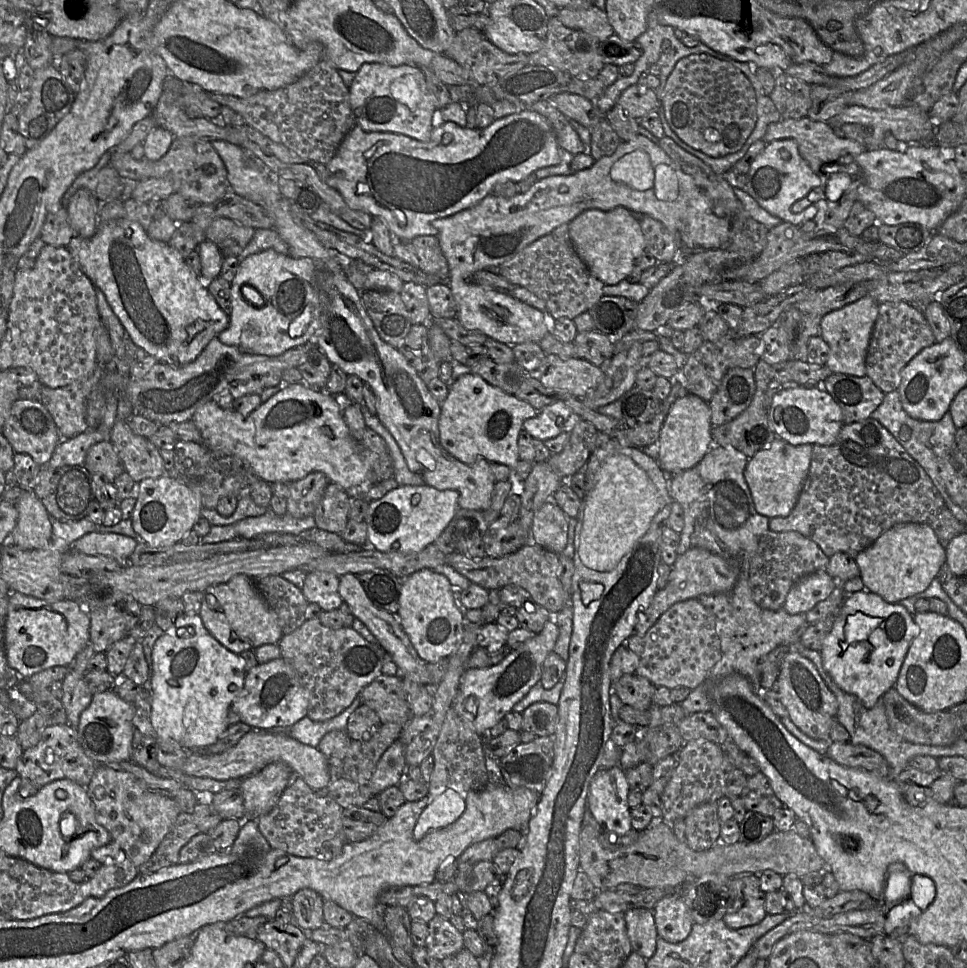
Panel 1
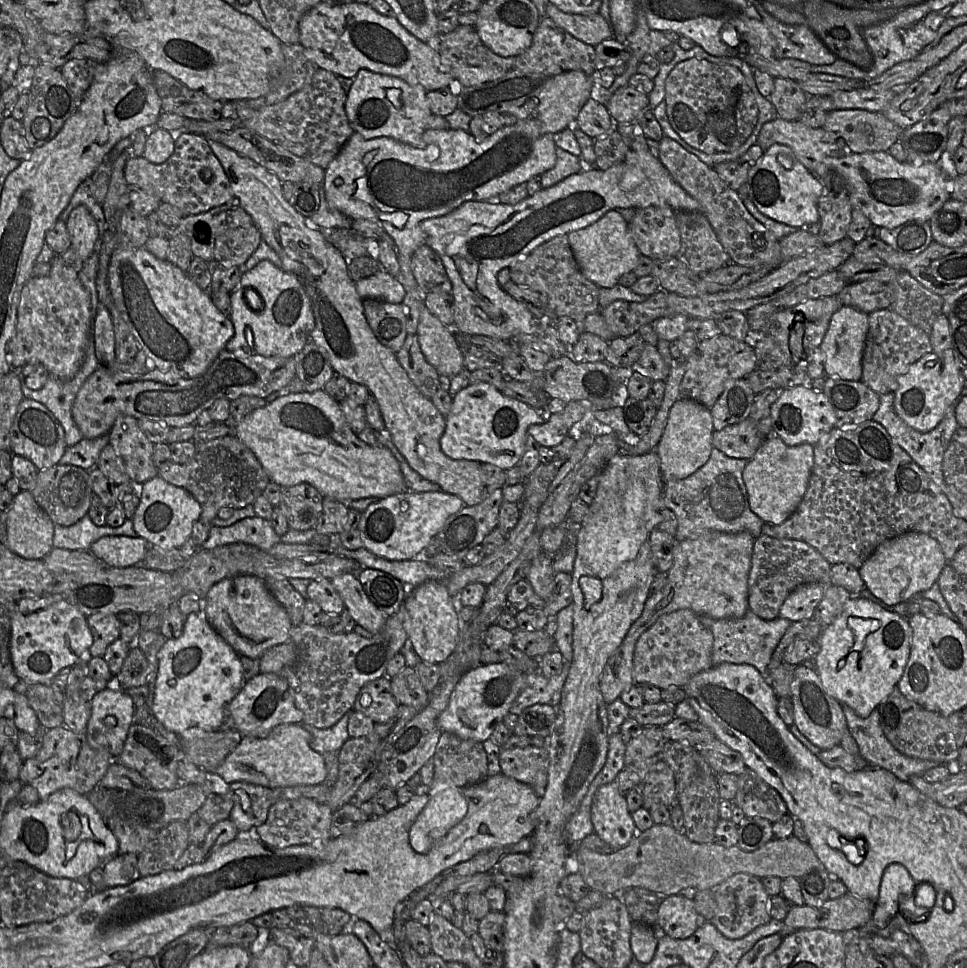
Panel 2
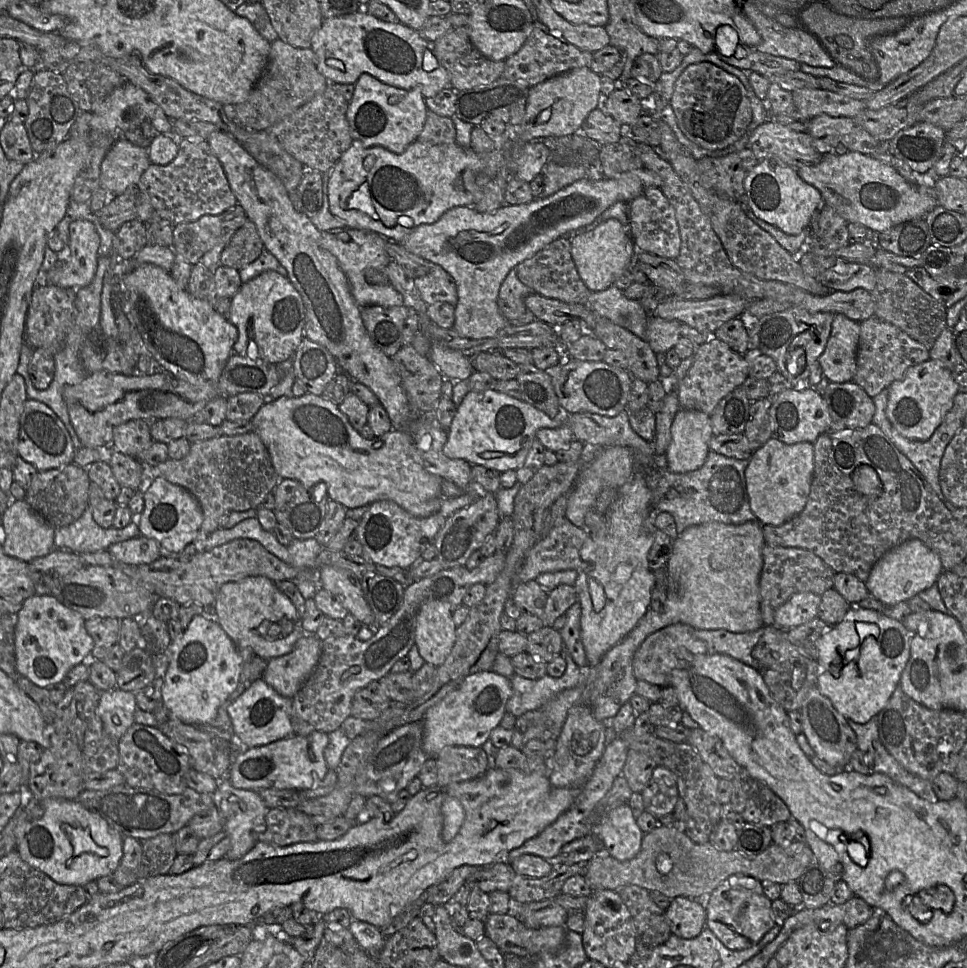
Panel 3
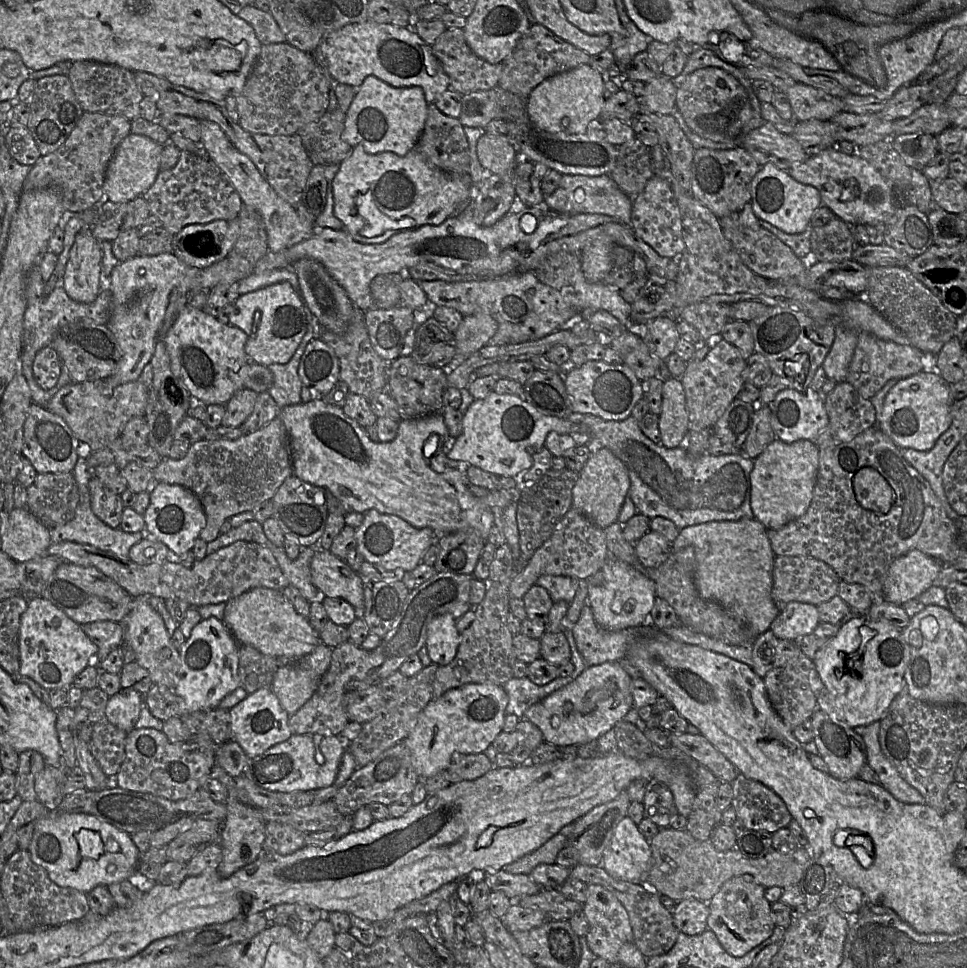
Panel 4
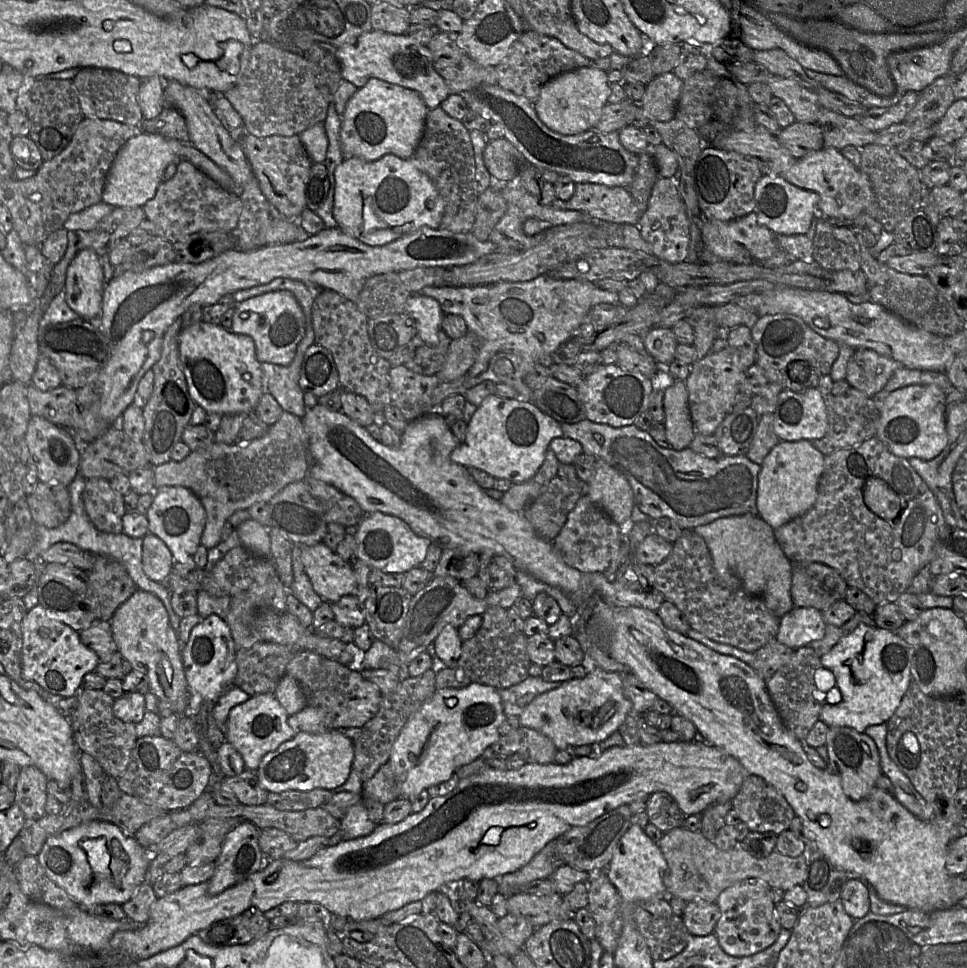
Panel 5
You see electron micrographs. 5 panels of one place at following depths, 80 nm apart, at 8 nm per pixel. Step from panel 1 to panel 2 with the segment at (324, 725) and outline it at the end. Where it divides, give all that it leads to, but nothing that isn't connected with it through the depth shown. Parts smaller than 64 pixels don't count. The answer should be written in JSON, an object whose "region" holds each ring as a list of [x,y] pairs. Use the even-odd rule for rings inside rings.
{"region":[[[354,709],[345,715],[330,728],[316,728],[312,725],[301,723],[311,734],[310,746],[313,750],[323,755],[326,752],[339,752],[344,743],[350,738],[348,734],[348,720]]]}

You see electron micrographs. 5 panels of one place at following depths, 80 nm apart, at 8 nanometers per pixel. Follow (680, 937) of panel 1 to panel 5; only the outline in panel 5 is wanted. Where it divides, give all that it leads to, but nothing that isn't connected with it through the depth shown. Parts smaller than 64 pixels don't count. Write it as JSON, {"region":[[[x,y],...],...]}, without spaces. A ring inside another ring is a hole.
{"region":[[[694,900],[686,903],[682,920],[693,936],[707,936],[714,932],[721,916],[717,904],[705,900]]]}

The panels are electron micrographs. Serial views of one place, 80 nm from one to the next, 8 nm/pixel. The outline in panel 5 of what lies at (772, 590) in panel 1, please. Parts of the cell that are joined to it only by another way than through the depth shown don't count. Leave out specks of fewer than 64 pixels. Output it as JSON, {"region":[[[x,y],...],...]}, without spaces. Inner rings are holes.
{"region":[[[792,562],[791,597],[795,607],[813,607],[821,612],[844,599],[848,584],[833,567],[819,562]]]}

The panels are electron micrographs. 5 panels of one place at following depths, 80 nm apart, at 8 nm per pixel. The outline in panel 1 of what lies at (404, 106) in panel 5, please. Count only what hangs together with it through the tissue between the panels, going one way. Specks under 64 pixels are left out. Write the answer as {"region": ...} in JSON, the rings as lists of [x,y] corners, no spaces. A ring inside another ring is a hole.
{"region":[[[365,63],[355,74],[349,88],[350,106],[355,123],[364,131],[401,134],[420,142],[428,142],[433,128],[445,123],[438,119],[440,110],[436,98],[418,67]]]}

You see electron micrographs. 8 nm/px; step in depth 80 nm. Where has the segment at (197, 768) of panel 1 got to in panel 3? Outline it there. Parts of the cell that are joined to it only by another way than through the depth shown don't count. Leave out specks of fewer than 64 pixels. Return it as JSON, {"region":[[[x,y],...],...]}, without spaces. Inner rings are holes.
{"region":[[[313,731],[308,735],[291,736],[267,745],[242,748],[229,768],[230,783],[241,789],[258,791],[267,788],[305,790],[319,786],[329,769],[324,752],[328,733]]]}

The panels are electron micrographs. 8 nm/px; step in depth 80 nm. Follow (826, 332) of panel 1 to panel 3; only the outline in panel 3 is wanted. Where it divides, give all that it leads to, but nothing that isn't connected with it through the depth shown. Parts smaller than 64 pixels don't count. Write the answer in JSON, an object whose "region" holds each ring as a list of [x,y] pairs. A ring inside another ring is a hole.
{"region":[[[835,314],[823,354],[818,361],[830,382],[853,381],[860,337],[860,323],[844,314]]]}

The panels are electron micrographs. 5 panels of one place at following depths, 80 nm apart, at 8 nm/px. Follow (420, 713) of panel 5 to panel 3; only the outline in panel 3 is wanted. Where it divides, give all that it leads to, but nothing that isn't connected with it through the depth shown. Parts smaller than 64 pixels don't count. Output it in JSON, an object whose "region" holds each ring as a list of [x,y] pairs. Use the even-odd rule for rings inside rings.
{"region":[[[493,670],[467,676],[423,716],[423,750],[429,758],[446,746],[482,747],[506,713],[506,703],[512,695],[510,679]]]}

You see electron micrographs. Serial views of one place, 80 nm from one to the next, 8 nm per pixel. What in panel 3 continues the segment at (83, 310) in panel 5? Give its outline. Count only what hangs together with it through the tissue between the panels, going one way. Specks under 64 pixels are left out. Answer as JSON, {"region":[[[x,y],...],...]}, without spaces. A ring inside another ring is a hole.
{"region":[[[72,221],[65,259],[46,273],[45,282],[75,290],[89,285],[97,269],[99,244],[99,234],[91,221]]]}

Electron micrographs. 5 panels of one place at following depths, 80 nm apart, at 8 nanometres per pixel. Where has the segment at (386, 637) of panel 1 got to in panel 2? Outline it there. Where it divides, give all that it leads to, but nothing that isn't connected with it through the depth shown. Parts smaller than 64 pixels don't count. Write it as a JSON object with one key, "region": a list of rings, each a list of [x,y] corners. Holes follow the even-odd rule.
{"region":[[[346,572],[333,577],[331,582],[356,623],[373,635],[381,632],[388,616],[368,598],[356,574]]]}

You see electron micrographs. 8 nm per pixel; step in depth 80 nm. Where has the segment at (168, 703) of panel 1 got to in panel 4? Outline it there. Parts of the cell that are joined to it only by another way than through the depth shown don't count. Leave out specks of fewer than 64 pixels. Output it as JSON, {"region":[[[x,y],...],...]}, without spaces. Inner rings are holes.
{"region":[[[216,617],[202,619],[192,630],[191,635],[179,650],[180,667],[175,693],[185,701],[189,712],[217,708],[220,701],[240,686],[239,642],[225,623]]]}

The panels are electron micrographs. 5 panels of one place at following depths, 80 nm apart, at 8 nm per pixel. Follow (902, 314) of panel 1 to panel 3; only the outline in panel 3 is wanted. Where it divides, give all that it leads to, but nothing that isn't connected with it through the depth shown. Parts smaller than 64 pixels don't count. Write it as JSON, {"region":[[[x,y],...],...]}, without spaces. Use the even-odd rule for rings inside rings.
{"region":[[[872,316],[860,323],[860,337],[856,356],[856,374],[853,381],[865,392],[874,397],[901,379],[912,366],[930,359],[930,349],[911,338],[900,328],[877,316]]]}

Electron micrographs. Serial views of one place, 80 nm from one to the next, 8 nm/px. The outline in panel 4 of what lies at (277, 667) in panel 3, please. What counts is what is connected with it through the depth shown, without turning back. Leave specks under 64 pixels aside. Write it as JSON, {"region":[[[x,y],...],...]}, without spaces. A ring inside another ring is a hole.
{"region":[[[322,642],[310,654],[277,670],[272,691],[290,716],[312,697],[329,668],[331,655],[332,648]]]}

